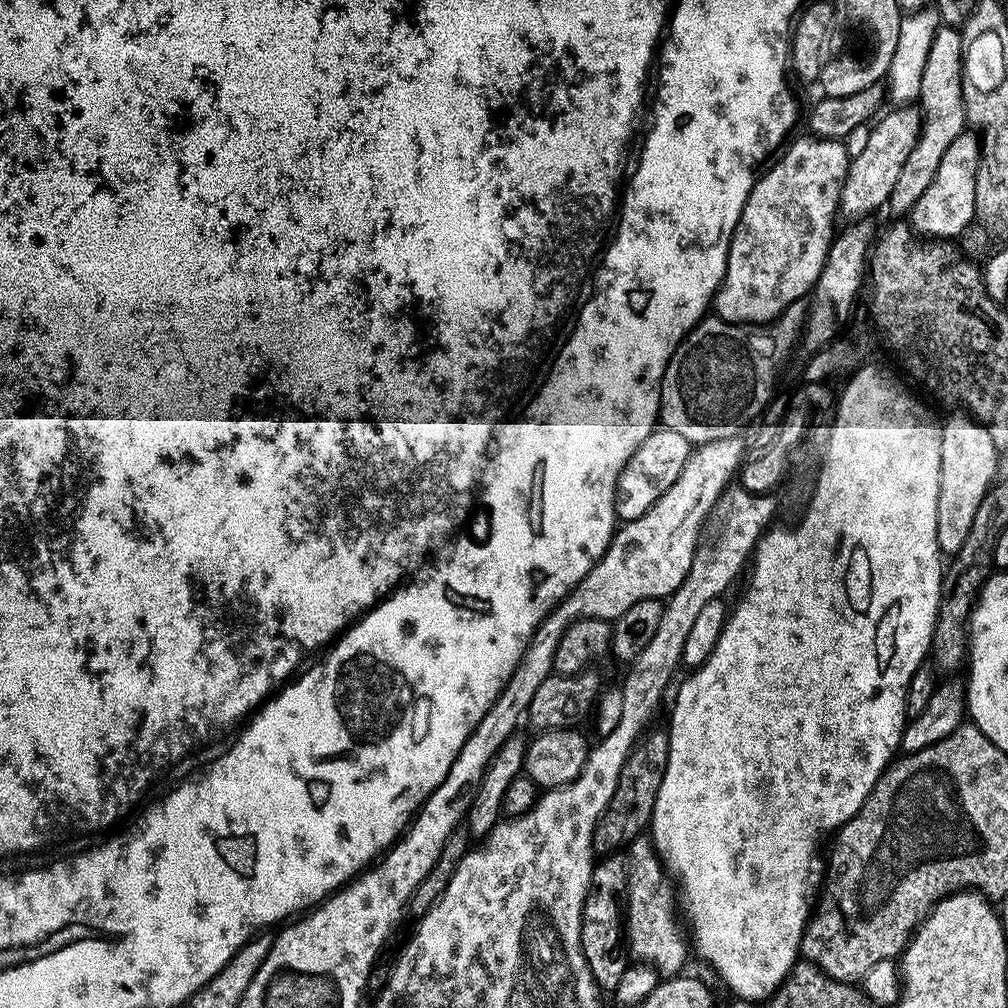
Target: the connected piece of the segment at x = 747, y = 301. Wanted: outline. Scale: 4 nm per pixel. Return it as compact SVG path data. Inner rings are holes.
M804 134L801 140L795 140L783 149L784 157L780 161L777 159L753 183L750 198L746 198L746 206L730 238L726 274L714 297L714 312L719 319L731 324L764 326L779 320L791 304L803 301L803 296L805 299L811 293L822 274L826 254L834 239L832 215L837 215L840 207L850 157L847 147L839 140L822 140L811 134Z

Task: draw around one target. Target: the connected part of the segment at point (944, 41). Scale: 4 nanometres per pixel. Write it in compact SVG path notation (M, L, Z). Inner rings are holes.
M941 26L936 29L934 42L930 42L930 54L926 54L926 67L922 69L922 84L918 97L920 113L920 133L918 142L914 142L914 150L898 174L898 182L890 194L887 207L896 212L911 213L914 202L926 194L926 186L934 182L934 174L938 174L938 162L942 162L942 154L954 138L958 138L966 130L964 118L964 99L962 98L962 82L960 71L964 61L964 47L960 37L960 28Z

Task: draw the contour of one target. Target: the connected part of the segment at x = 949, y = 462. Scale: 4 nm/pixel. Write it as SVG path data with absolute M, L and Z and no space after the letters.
M959 414L943 421L942 470L938 474L938 546L941 553L955 554L962 550L974 514L987 496L998 474L998 449L990 434L971 416Z

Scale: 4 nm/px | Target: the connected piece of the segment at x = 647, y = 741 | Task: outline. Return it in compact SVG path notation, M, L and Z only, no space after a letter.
M667 731L644 734L632 745L632 752L618 774L618 786L614 786L614 798L606 806L596 824L592 847L600 854L616 854L641 835L651 825L654 814L654 798L658 798L658 786L662 786L662 774L666 774L666 762L670 762L670 742Z

